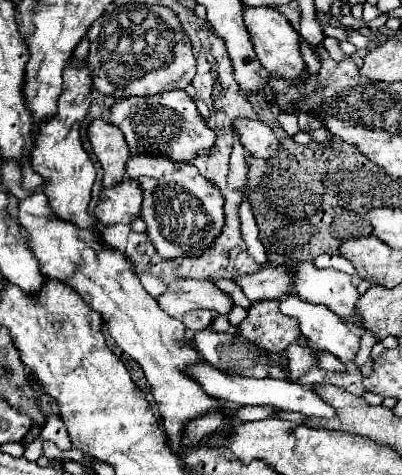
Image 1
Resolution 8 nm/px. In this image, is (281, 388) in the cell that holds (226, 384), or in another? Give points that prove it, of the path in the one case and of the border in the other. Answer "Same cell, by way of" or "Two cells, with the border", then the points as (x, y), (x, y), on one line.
Same cell, by way of (253, 388)

